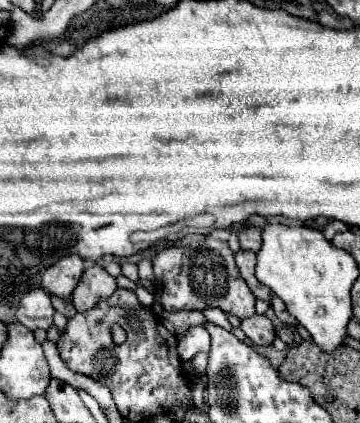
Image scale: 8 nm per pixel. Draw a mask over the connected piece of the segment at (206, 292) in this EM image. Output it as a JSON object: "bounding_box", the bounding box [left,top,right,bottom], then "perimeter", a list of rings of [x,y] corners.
{"bounding_box":[153,235,255,319],"perimeter":[[[207,235],[199,245],[183,247],[171,245],[153,257],[155,271],[155,290],[159,293],[159,301],[163,309],[199,309],[219,307],[237,315],[239,319],[255,315],[255,295],[249,291],[245,281],[237,271],[233,261],[233,251],[225,241],[213,239]]]}

